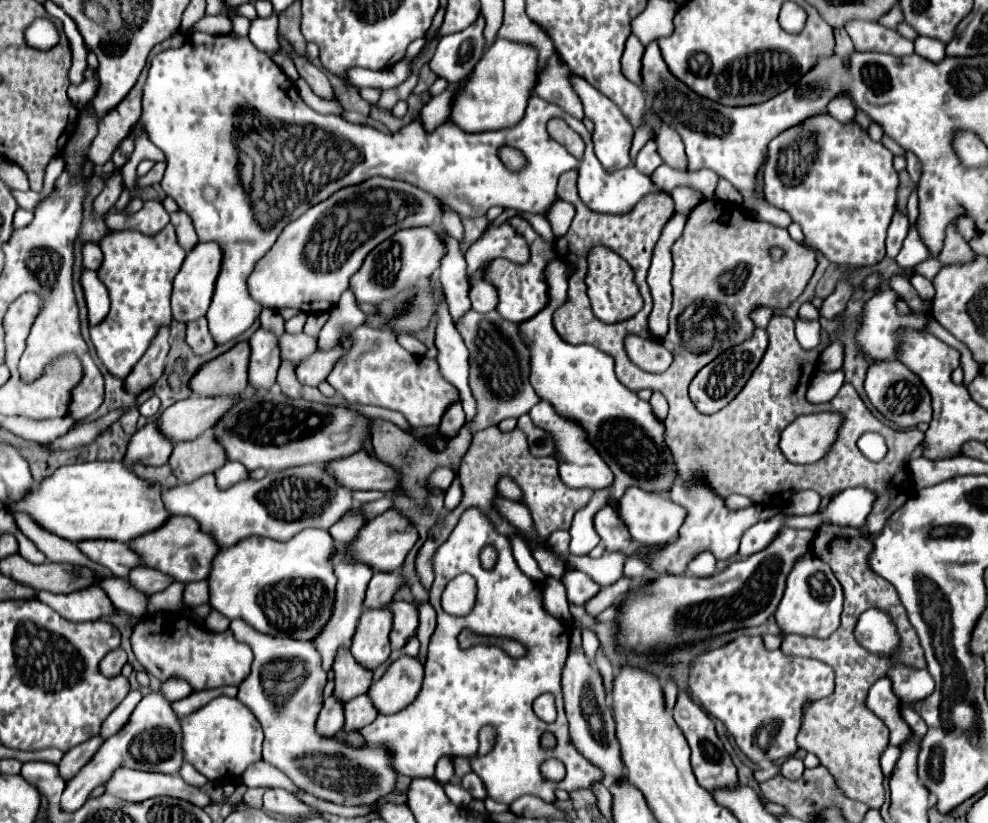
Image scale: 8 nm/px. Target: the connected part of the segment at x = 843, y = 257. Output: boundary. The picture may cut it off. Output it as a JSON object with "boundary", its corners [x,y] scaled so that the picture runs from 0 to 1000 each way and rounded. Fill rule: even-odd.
{"boundary":[[[838,136],[820,141],[779,173],[773,204],[773,238],[775,245],[798,258],[802,267],[810,272],[818,301],[836,311],[848,328],[864,330],[885,323],[897,311],[897,277],[907,255],[909,228],[909,211],[903,202],[903,192],[903,185],[891,173],[885,173],[866,146],[854,151]]]}

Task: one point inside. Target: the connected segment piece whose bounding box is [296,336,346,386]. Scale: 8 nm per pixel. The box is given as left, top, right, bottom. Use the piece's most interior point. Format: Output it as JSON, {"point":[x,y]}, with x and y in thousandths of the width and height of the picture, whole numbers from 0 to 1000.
{"point":[317,450]}

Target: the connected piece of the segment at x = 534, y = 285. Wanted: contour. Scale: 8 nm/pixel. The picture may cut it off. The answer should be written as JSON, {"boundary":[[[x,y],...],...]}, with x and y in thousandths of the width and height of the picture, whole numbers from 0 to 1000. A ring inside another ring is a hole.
{"boundary":[[[518,262],[514,265],[516,275],[534,292],[536,296],[536,306],[538,306],[538,313],[532,323],[524,323],[524,321],[518,321],[514,316],[498,316],[494,328],[492,328],[492,343],[500,345],[500,350],[504,352],[504,372],[502,372],[502,379],[510,386],[510,389],[516,389],[516,391],[530,391],[534,386],[538,386],[540,382],[545,382],[553,369],[555,369],[555,348],[551,343],[551,323],[555,316],[563,313],[561,309],[561,299],[551,294],[543,282],[540,277],[534,272],[534,267],[526,265],[526,262]]]}

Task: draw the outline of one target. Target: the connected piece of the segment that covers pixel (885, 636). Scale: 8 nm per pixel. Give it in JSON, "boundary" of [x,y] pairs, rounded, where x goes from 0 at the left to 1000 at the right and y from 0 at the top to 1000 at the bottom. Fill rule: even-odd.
{"boundary":[[[887,739],[877,741],[870,748],[864,772],[877,790],[887,795],[901,795],[909,787],[909,770],[905,758],[901,756],[899,746]]]}

